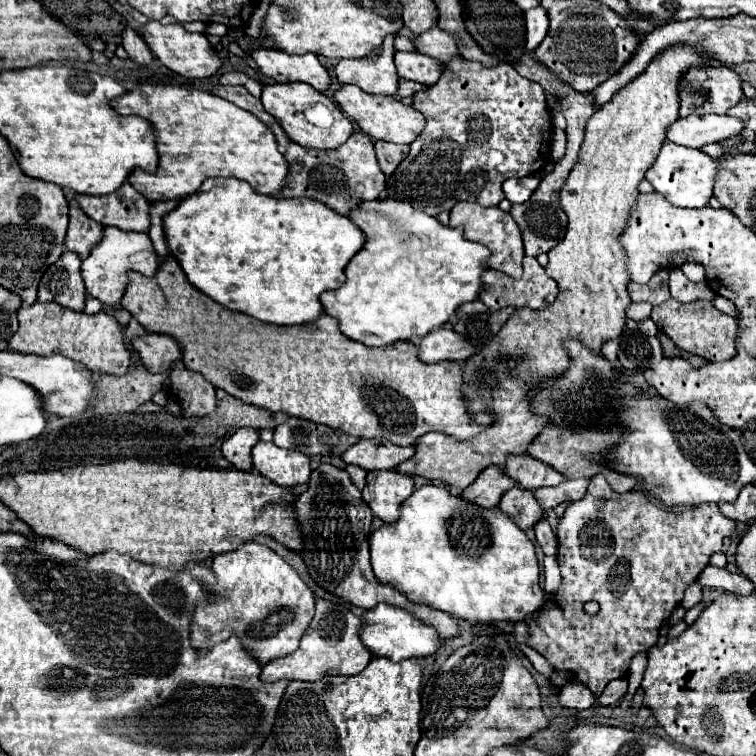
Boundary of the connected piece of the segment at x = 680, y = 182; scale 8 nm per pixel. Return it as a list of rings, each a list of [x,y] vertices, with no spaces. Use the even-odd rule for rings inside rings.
[[[665,140],[659,154],[657,154],[655,164],[649,168],[645,178],[671,204],[677,204],[677,206],[707,206],[711,196],[713,196],[717,172],[719,172],[719,166],[717,166],[715,158],[711,158],[703,150],[685,148],[685,146],[679,146],[679,144]]]

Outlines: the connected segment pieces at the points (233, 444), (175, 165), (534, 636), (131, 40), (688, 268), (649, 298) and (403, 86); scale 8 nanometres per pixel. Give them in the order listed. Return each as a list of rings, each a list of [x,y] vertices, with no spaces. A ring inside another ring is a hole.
[[[239,428],[235,434],[225,438],[221,452],[223,456],[239,470],[249,470],[251,464],[251,448],[259,442],[257,428]]]
[[[141,84],[135,90],[113,100],[119,114],[137,114],[149,120],[157,130],[159,168],[155,174],[133,172],[129,182],[149,202],[183,200],[197,192],[203,180],[215,176],[233,176],[249,182],[257,192],[277,196],[287,180],[289,162],[277,148],[275,134],[267,124],[229,100],[203,90],[179,86]]]
[[[593,476],[593,480],[589,482],[589,488],[587,488],[587,494],[577,500],[577,502],[571,502],[563,514],[563,518],[559,520],[557,524],[557,542],[559,542],[559,550],[557,550],[557,562],[561,566],[561,576],[563,576],[563,586],[561,590],[557,592],[557,596],[551,596],[543,608],[529,616],[527,622],[529,622],[529,646],[535,648],[541,656],[545,656],[553,668],[567,668],[569,672],[569,680],[579,680],[583,684],[589,686],[589,690],[599,696],[603,692],[603,688],[615,680],[615,678],[625,678],[629,672],[629,660],[631,656],[635,656],[637,652],[647,652],[651,646],[655,646],[657,638],[659,638],[659,628],[667,622],[667,618],[671,616],[673,608],[677,608],[681,604],[681,598],[683,598],[683,592],[685,588],[697,580],[697,576],[703,572],[703,568],[709,564],[709,556],[713,552],[721,552],[721,544],[723,544],[723,538],[729,536],[731,532],[735,530],[735,522],[725,518],[719,510],[717,504],[701,504],[697,508],[689,508],[689,510],[669,510],[669,508],[661,508],[657,506],[649,494],[645,490],[633,490],[633,492],[625,492],[625,494],[617,494],[609,482],[605,480],[605,476]],[[587,600],[597,600],[601,610],[597,616],[589,616],[583,612],[583,604]]]
[[[127,28],[123,32],[123,48],[125,48],[125,52],[129,54],[129,58],[135,64],[139,64],[139,66],[151,66],[153,54],[149,52],[147,44],[143,42],[143,38],[133,28]]]
[[[689,262],[689,264],[683,266],[683,272],[685,272],[685,276],[687,276],[689,280],[693,280],[693,282],[705,282],[705,270],[703,270],[699,264]]]
[[[661,270],[647,284],[629,282],[629,296],[633,302],[649,302],[653,306],[665,302],[669,298],[669,274]]]
[[[399,80],[399,96],[405,98],[405,96],[413,96],[415,92],[419,92],[423,88],[423,84],[415,84],[411,80]]]

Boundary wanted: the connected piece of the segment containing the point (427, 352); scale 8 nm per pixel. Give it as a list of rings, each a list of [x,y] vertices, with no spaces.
[[[439,328],[429,332],[417,344],[417,356],[423,362],[439,362],[439,360],[467,360],[473,354],[473,346],[465,342],[465,338],[451,328]]]

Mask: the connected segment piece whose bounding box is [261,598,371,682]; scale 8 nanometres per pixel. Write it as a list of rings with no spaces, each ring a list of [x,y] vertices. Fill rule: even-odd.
[[[317,598],[317,612],[313,616],[313,624],[305,630],[299,648],[283,658],[271,660],[263,666],[261,678],[265,682],[277,682],[281,678],[287,680],[317,680],[325,674],[359,674],[371,660],[371,652],[361,644],[361,618],[357,618],[347,606],[341,602]]]

